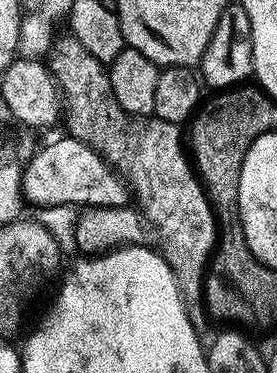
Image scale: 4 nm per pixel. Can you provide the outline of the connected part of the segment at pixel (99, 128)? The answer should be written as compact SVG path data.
M72 34L64 35L64 39L61 41L59 39L50 52L49 66L51 76L55 78L55 83L59 87L65 123L67 119L66 134L70 138L88 143L105 162L111 164L122 175L138 210L143 212L143 216L155 228L155 237L161 248L163 260L171 266L171 272L175 274L193 329L200 337L206 336L209 316L205 310L203 284L209 270L209 260L217 246L217 224L215 215L211 211L211 203L203 192L203 185L199 182L192 160L185 150L184 140L183 143L179 140L180 124L125 113L125 109L117 105L117 97L113 97L108 68L97 57L93 57L93 54L89 53L89 50L85 49Z

